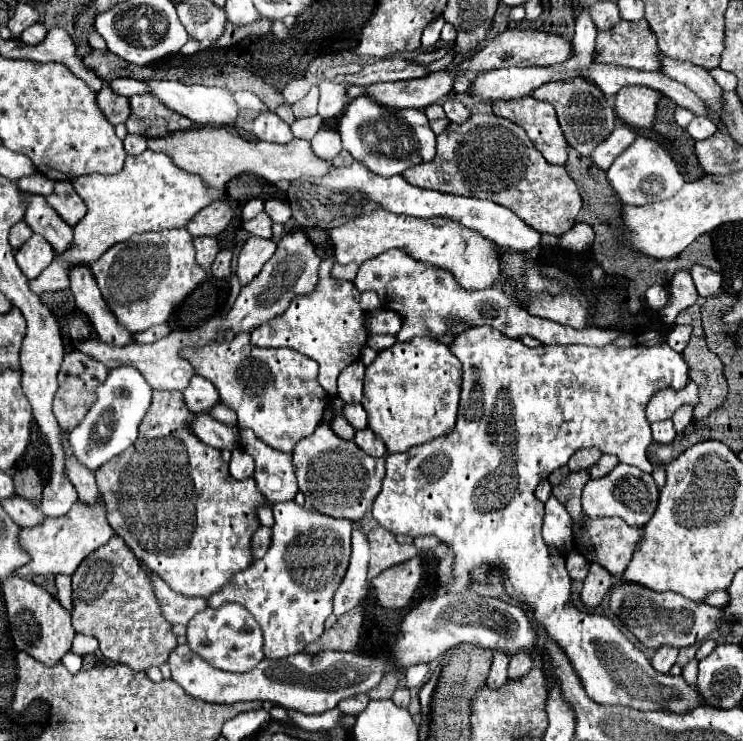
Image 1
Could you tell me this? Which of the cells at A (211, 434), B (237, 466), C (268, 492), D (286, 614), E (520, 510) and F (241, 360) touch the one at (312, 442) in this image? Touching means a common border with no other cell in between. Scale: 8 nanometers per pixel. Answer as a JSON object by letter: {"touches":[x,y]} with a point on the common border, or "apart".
{"A":"apart","B":"apart","C":{"touches":[294,473]},"D":{"touches":[328,514]},"E":{"touches":[381,482]},"F":{"touches":[305,436]}}

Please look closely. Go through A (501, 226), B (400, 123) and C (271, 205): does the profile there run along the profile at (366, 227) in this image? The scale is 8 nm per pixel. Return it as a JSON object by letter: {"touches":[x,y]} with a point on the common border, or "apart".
{"A":{"touches":[420,218]},"B":"apart","C":"apart"}

